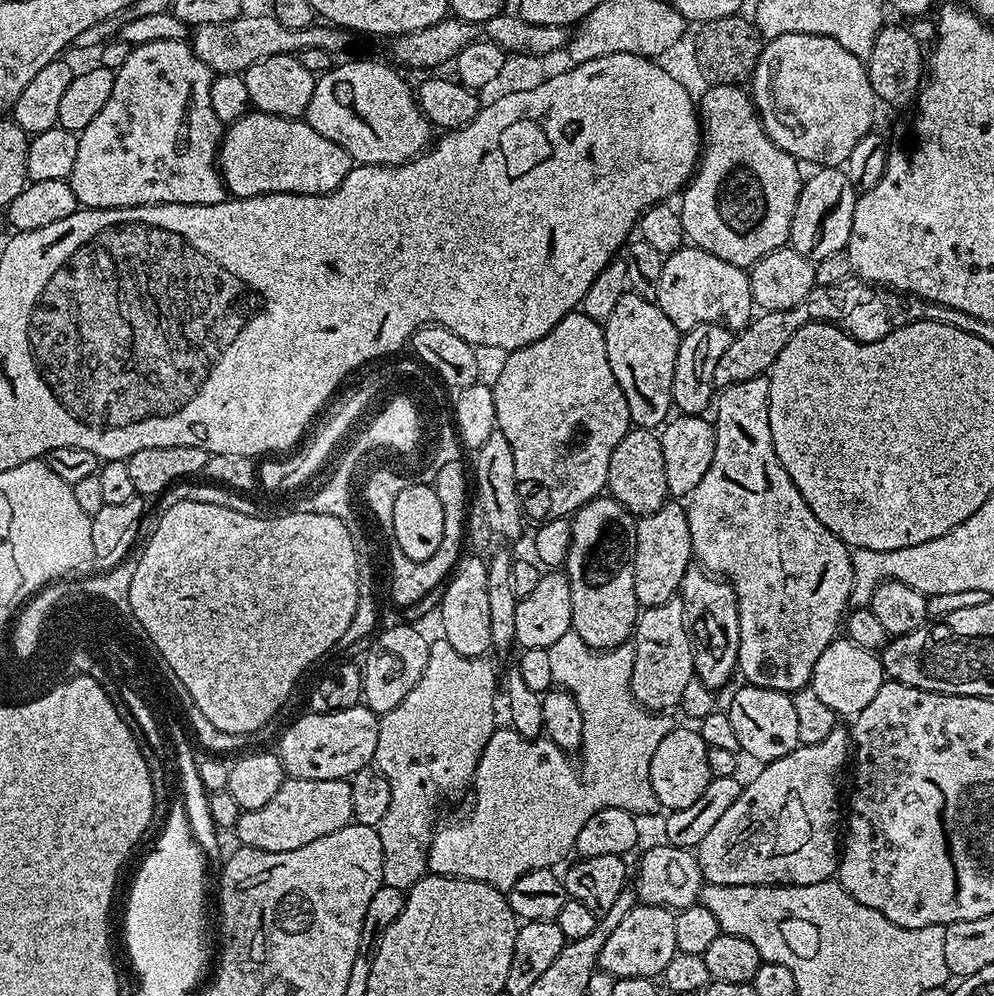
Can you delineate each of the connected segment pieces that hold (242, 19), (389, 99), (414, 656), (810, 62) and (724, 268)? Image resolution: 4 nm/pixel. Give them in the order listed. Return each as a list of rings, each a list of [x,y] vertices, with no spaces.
[[[241,14],[228,22],[210,22],[195,25],[190,36],[190,43],[198,58],[206,62],[206,66],[213,73],[239,73],[254,62],[268,58],[274,54],[298,54],[303,48],[318,48],[333,54],[339,54],[348,44],[349,33],[340,26],[333,26],[327,22],[313,22],[305,28],[291,28],[282,26],[270,14],[264,16],[248,16]]]
[[[352,60],[349,64],[339,64],[316,76],[314,94],[310,94],[308,109],[303,114],[303,119],[310,127],[318,130],[322,138],[330,138],[330,142],[338,142],[338,146],[346,149],[357,165],[395,166],[419,156],[429,147],[428,135],[434,132],[433,125],[424,115],[414,95],[413,85],[408,85],[395,72],[397,69],[391,63],[388,65],[379,64],[376,60]]]
[[[396,624],[388,628],[368,648],[368,653],[362,659],[360,670],[360,691],[365,708],[377,714],[394,710],[414,686],[418,686],[418,678],[426,670],[428,661],[429,637],[424,637],[416,628],[408,624]]]
[[[787,32],[771,37],[766,44],[766,52],[776,56],[776,65],[772,68],[772,96],[796,119],[798,127],[804,131],[804,140],[808,149],[804,156],[813,160],[816,166],[842,166],[850,158],[850,150],[858,146],[862,137],[873,131],[872,115],[876,112],[878,101],[868,81],[868,69],[865,61],[858,59],[846,46],[834,38],[818,34],[798,34]]]
[[[695,246],[679,248],[664,258],[654,303],[681,334],[689,332],[695,324],[722,324],[729,330],[739,330],[754,315],[748,272]]]

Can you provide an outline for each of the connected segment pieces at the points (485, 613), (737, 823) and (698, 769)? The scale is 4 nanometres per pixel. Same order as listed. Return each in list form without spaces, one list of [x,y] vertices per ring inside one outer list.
[[[465,555],[457,563],[450,579],[443,585],[442,593],[444,592],[444,597],[440,600],[440,624],[444,627],[443,639],[448,640],[450,646],[454,646],[454,650],[458,650],[458,654],[483,657],[484,651],[489,651],[492,648],[490,642],[490,602],[486,598],[488,565],[483,555],[472,555],[476,556]]]
[[[838,726],[828,737],[817,744],[806,744],[795,748],[788,756],[777,760],[767,761],[764,768],[749,784],[743,785],[740,799],[714,822],[710,834],[706,834],[698,845],[698,859],[700,861],[700,872],[704,875],[705,881],[710,884],[763,884],[765,886],[788,886],[794,884],[813,884],[822,880],[833,879],[838,872],[838,832],[836,836],[836,775],[840,767],[845,767],[850,756],[850,732],[847,727]]]
[[[673,727],[658,742],[658,750],[654,750],[654,758],[650,758],[651,795],[664,810],[677,812],[692,805],[702,795],[702,790],[712,781],[713,775],[708,765],[708,744],[702,739],[699,731],[692,728]]]

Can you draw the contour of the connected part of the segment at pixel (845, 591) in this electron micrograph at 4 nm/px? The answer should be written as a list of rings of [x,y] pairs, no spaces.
[[[763,375],[750,378],[746,382],[729,384],[715,397],[714,427],[716,429],[716,441],[714,442],[714,458],[710,462],[706,474],[702,474],[702,478],[694,486],[691,496],[687,497],[686,511],[690,526],[692,555],[698,561],[699,567],[727,580],[732,585],[738,612],[738,630],[740,631],[738,658],[736,659],[739,675],[744,675],[743,679],[756,688],[773,688],[779,692],[791,694],[798,691],[799,688],[809,687],[812,671],[815,663],[818,662],[819,655],[830,646],[832,640],[836,639],[841,631],[842,621],[845,619],[846,609],[850,604],[854,570],[852,569],[852,552],[848,545],[838,539],[833,532],[826,530],[826,526],[822,526],[822,522],[818,522],[818,518],[814,518],[810,506],[806,506],[802,494],[798,494],[798,486],[794,486],[794,482],[790,482],[790,474],[786,474],[782,462],[778,462],[778,454],[774,454],[774,442],[770,438],[770,422],[768,421],[769,394],[768,376]]]

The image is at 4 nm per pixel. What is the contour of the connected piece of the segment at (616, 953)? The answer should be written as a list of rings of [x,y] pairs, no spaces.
[[[637,903],[633,906],[626,918],[618,922],[613,934],[602,946],[598,959],[599,971],[609,972],[612,978],[629,980],[630,978],[659,977],[666,970],[666,962],[676,956],[674,942],[675,915],[667,908],[659,908],[653,904]]]

